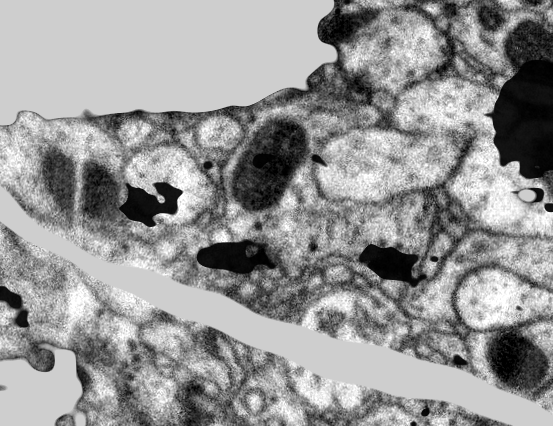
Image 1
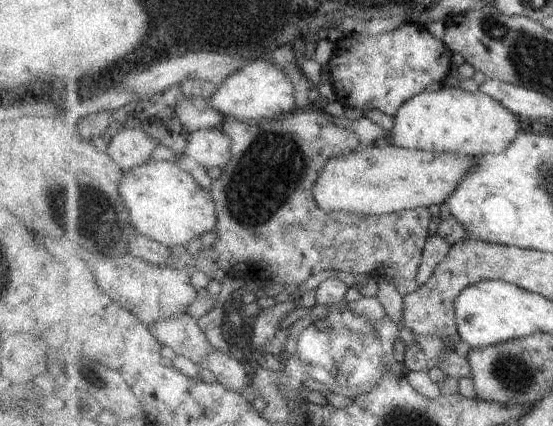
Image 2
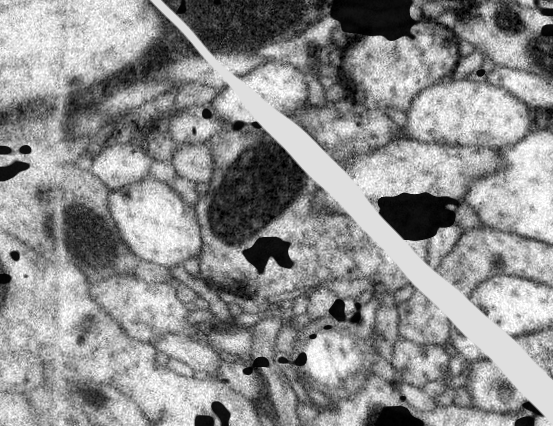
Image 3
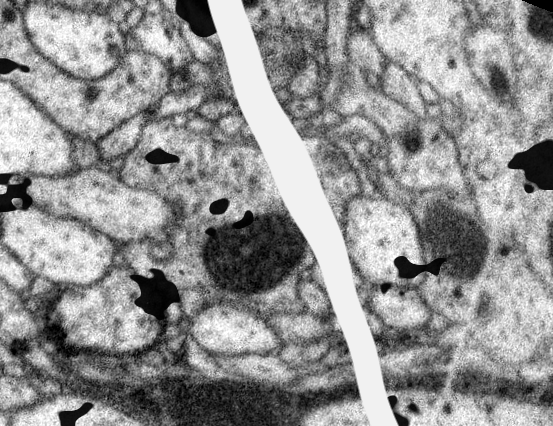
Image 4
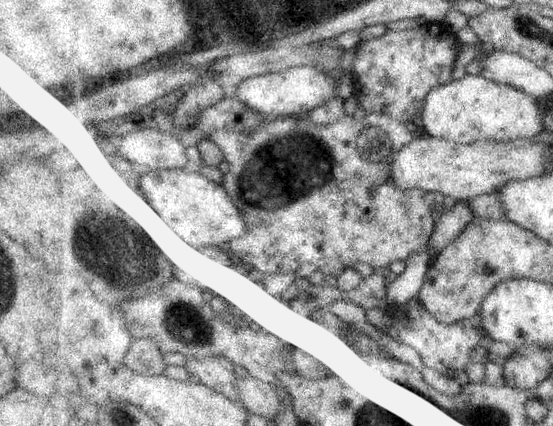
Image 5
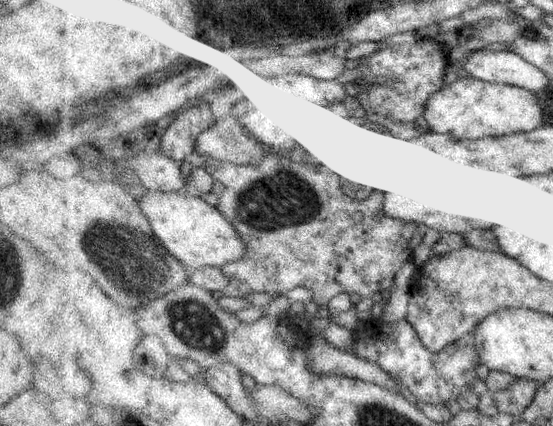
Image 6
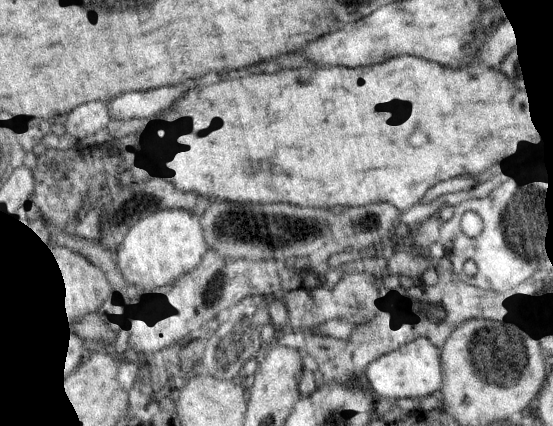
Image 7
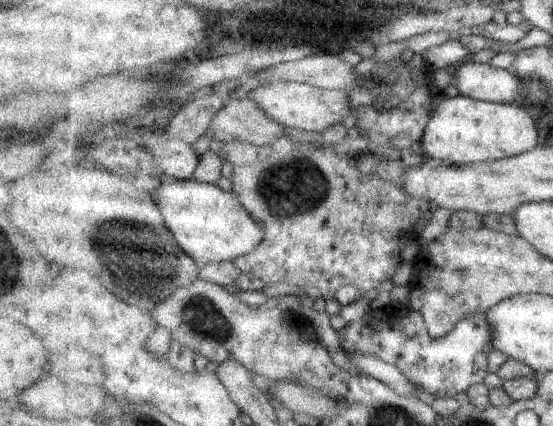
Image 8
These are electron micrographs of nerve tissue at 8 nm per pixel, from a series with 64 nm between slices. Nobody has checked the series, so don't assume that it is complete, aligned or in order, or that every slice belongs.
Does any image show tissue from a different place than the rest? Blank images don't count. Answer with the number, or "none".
7

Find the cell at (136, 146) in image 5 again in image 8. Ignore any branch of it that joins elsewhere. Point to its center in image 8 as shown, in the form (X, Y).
(180, 160)

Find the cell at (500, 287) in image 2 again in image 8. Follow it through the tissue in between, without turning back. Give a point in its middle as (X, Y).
(544, 331)

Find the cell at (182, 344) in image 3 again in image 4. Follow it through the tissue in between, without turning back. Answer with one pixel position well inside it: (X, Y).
(395, 83)

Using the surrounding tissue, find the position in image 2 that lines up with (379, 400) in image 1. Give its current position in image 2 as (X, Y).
(389, 379)

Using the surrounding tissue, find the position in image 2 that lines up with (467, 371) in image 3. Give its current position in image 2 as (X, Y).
(477, 361)

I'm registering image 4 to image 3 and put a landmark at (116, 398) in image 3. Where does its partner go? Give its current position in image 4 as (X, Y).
(490, 86)

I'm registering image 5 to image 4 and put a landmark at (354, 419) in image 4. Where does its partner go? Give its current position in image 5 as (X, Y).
(136, 40)

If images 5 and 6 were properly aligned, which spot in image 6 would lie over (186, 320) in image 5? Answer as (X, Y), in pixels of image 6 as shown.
(189, 319)

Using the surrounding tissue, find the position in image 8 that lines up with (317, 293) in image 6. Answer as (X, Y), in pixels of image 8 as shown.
(320, 286)

